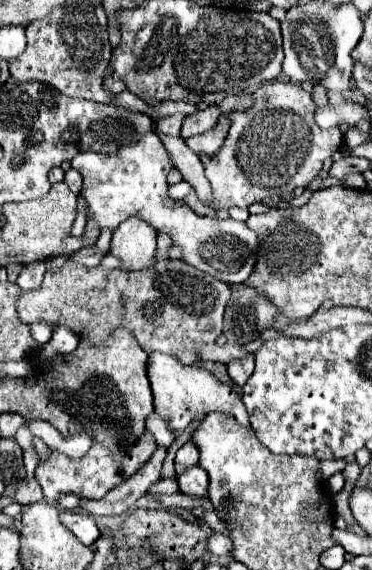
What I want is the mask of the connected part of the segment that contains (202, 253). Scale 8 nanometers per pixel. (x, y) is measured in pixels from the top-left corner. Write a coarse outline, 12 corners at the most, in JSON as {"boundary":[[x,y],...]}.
{"boundary":[[155,133],[117,155],[79,153],[87,221],[141,217],[181,261],[229,285],[257,261],[257,233],[173,201]]}

